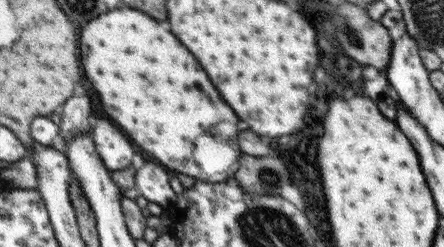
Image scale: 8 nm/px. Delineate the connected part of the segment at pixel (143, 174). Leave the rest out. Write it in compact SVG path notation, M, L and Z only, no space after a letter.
M147 162L135 173L135 188L139 195L146 198L148 202L155 202L169 211L177 200L177 194L170 186L169 172L165 172L161 166Z

